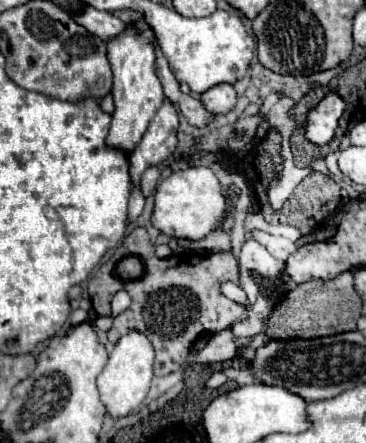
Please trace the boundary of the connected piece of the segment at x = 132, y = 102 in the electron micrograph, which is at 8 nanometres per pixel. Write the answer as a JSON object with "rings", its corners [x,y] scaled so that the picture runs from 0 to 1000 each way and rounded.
{"rings":[[[391,41],[363,50],[331,81],[292,95],[298,140],[303,140],[303,158],[309,158],[303,212],[309,212],[314,253],[303,257],[298,307],[287,321],[303,334],[358,343],[391,312],[413,266],[423,262],[423,253],[434,248],[434,239],[451,226],[440,185],[418,158],[418,144],[423,144],[423,104],[418,99],[423,99],[418,68],[402,59],[402,50]]]}

